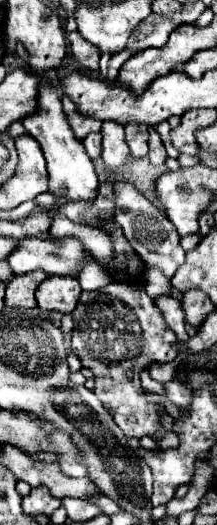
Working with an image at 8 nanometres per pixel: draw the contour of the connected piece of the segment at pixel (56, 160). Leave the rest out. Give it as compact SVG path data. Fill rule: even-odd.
M41 80L37 86L37 112L25 116L23 126L27 132L41 144L43 156L49 170L49 192L67 200L91 200L97 196L97 176L91 164L91 158L85 154L85 148L79 138L75 138L65 112L59 100L59 86L53 80Z

